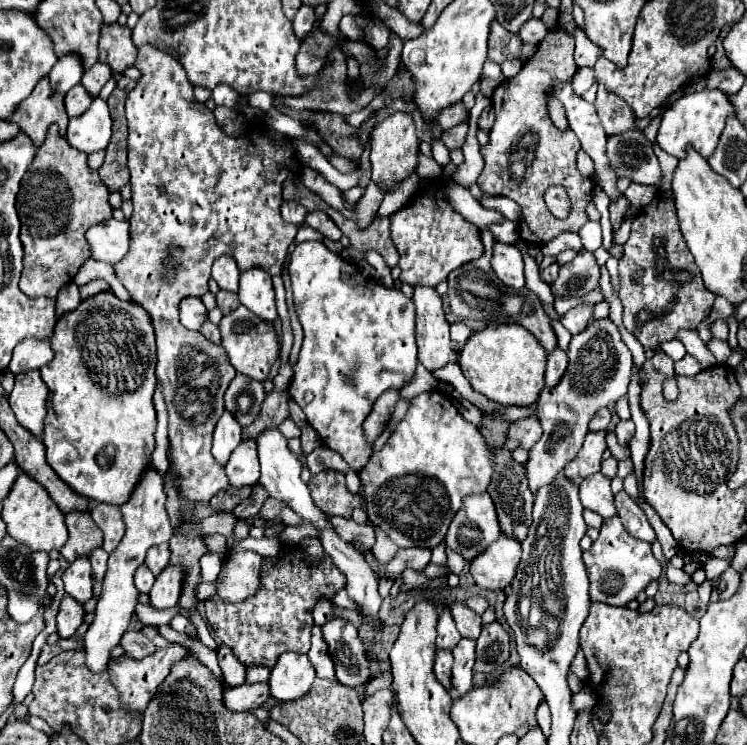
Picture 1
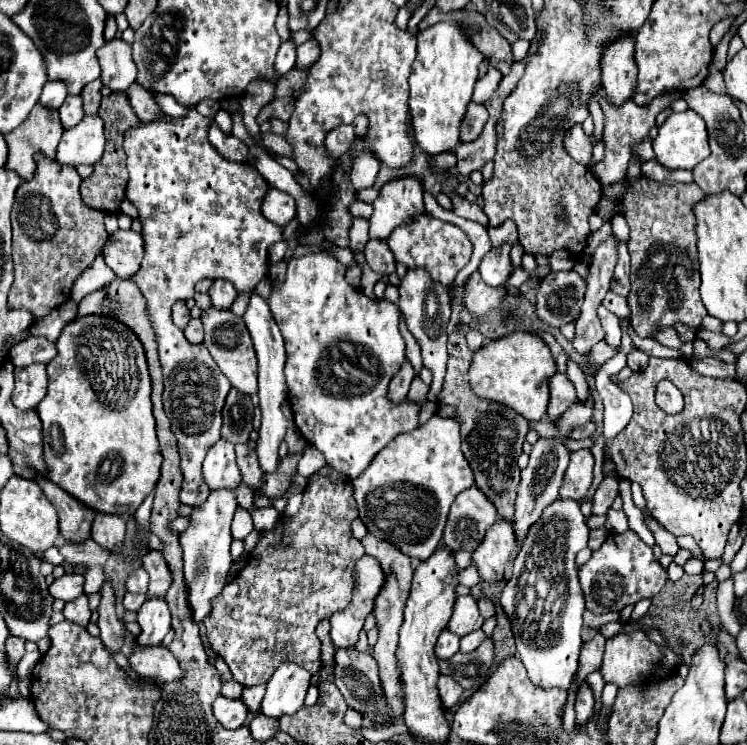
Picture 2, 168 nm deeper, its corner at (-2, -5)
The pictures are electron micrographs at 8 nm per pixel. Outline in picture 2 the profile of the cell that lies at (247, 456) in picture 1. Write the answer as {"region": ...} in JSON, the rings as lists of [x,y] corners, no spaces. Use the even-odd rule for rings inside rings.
{"region":[[[211,491],[207,501],[199,507],[195,507],[189,515],[191,523],[185,531],[179,533],[179,543],[183,547],[183,575],[185,575],[185,585],[187,585],[187,599],[191,601],[191,615],[195,617],[195,623],[201,623],[207,613],[211,611],[211,599],[217,597],[225,583],[227,583],[227,571],[231,565],[231,555],[229,555],[229,545],[231,545],[231,519],[237,509],[235,493],[233,491]]]}

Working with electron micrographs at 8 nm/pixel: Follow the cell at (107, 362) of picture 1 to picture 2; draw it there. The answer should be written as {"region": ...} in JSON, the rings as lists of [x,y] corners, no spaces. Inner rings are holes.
{"region":[[[77,317],[65,325],[57,339],[57,357],[47,363],[47,375],[49,389],[37,413],[43,421],[43,453],[49,479],[93,511],[133,515],[153,491],[161,469],[161,451],[151,405],[151,377],[141,341],[133,331],[111,317]]]}

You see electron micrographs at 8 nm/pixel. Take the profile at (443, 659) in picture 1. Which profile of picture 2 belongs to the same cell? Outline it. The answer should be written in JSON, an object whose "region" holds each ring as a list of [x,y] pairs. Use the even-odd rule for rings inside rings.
{"region":[[[441,675],[439,681],[437,681],[437,689],[439,689],[439,697],[441,697],[441,705],[443,709],[451,709],[459,703],[459,697],[463,693],[461,685],[455,683],[451,677],[447,675]]]}

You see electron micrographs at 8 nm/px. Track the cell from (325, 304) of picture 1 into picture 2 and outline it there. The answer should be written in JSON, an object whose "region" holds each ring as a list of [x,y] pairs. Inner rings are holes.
{"region":[[[329,253],[293,257],[287,263],[285,281],[271,289],[267,305],[285,339],[285,381],[299,433],[325,455],[329,467],[351,479],[359,477],[391,439],[419,427],[422,404],[393,405],[387,397],[389,381],[405,361],[397,305],[383,299],[375,303],[361,289],[351,287],[343,279],[343,265]]]}

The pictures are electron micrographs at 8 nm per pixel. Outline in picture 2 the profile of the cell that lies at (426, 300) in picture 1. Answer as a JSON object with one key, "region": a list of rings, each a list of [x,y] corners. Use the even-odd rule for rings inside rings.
{"region":[[[415,267],[415,269],[407,269],[407,275],[401,279],[397,307],[405,315],[407,329],[413,333],[413,337],[421,347],[423,365],[431,369],[433,379],[429,399],[437,402],[437,395],[439,395],[437,391],[441,391],[441,381],[445,377],[445,365],[447,365],[447,331],[445,329],[451,315],[451,295],[441,283],[433,281],[425,269]]]}

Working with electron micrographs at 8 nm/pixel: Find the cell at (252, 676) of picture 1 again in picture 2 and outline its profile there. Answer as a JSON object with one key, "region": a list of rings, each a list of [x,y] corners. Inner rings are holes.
{"region":[[[259,685],[259,687],[247,687],[243,689],[243,695],[241,699],[245,701],[249,713],[257,713],[259,711],[259,705],[261,705],[261,699],[265,695],[265,685]]]}

